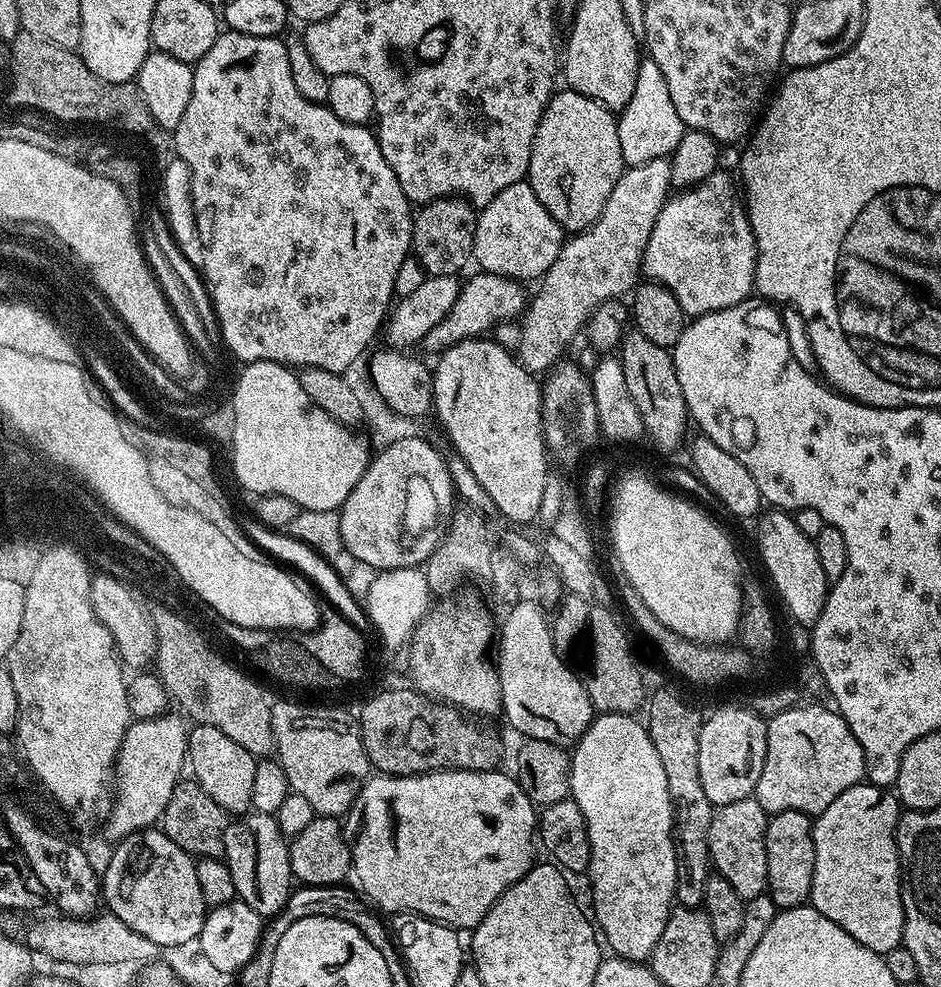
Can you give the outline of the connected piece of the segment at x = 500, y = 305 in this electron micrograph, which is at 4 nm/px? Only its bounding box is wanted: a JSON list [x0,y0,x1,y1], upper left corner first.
[422,271,525,354]

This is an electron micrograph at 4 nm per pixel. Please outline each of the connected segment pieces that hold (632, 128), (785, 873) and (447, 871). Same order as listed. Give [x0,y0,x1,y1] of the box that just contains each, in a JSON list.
[[618,58,685,165],[766,810,814,909],[342,770,538,930]]

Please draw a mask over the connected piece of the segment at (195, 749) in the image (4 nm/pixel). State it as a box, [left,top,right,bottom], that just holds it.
[186,723,258,814]

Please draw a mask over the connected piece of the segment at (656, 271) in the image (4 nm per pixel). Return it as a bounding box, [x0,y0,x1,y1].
[642,170,756,318]

